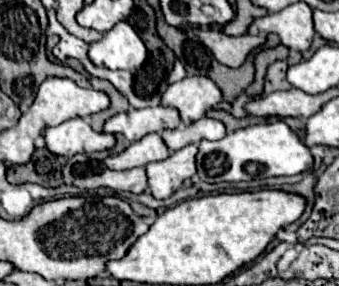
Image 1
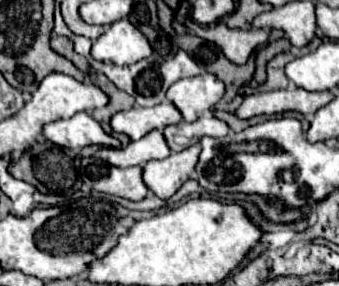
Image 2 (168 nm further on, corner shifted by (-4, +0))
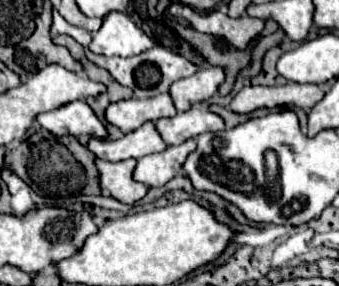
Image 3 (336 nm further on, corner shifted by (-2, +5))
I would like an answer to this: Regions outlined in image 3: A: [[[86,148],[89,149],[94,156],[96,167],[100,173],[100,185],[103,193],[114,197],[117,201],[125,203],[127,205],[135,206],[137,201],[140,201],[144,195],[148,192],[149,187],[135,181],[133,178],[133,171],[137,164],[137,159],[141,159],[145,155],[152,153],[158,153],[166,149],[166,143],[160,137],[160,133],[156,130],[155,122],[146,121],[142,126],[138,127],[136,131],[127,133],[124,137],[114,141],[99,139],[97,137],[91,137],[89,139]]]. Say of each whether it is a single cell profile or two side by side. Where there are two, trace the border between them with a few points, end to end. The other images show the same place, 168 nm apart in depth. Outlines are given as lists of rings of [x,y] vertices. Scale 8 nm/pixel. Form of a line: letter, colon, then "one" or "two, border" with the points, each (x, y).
A: two, border (97, 158), (111, 161), (131, 157), (136, 159)

